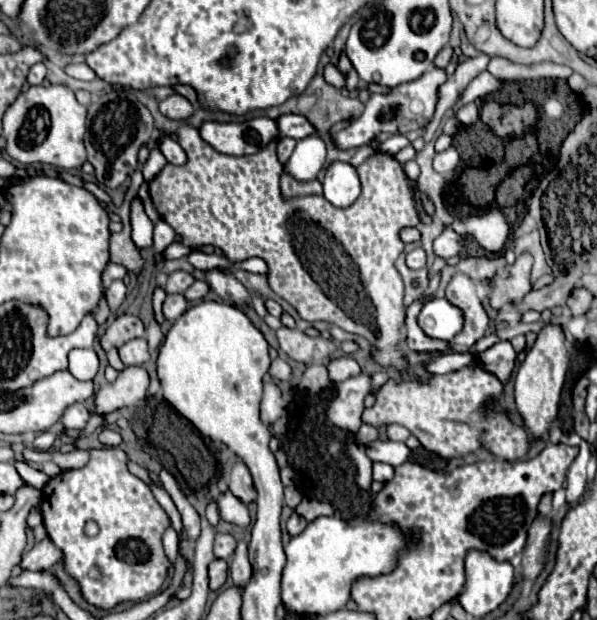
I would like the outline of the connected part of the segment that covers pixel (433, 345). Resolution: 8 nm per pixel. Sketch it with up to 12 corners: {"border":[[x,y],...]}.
{"border":[[425,300],[407,308],[407,346],[415,352],[447,352],[449,342],[423,334],[417,314]]}

